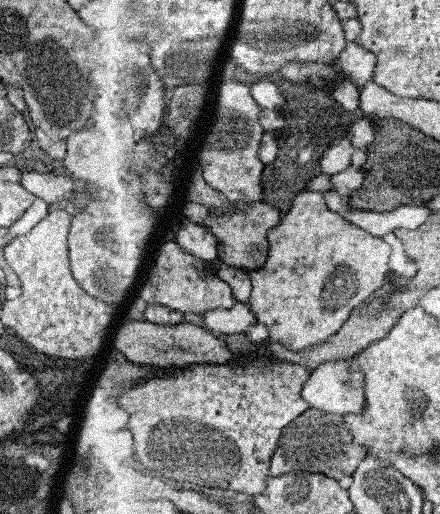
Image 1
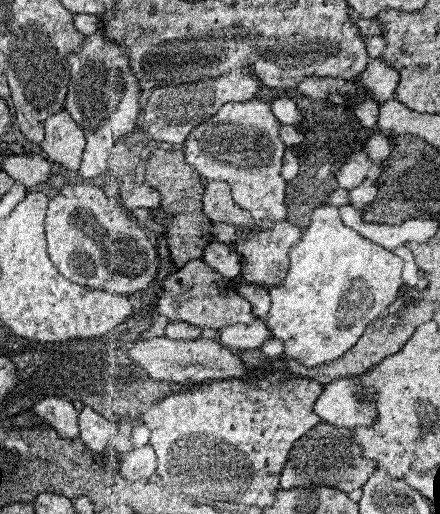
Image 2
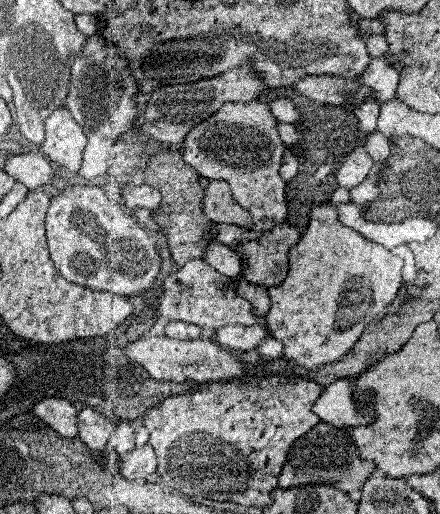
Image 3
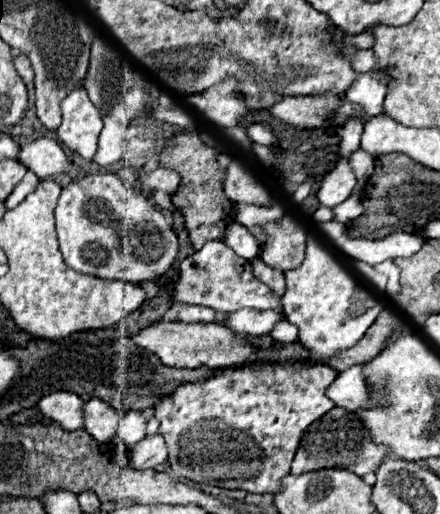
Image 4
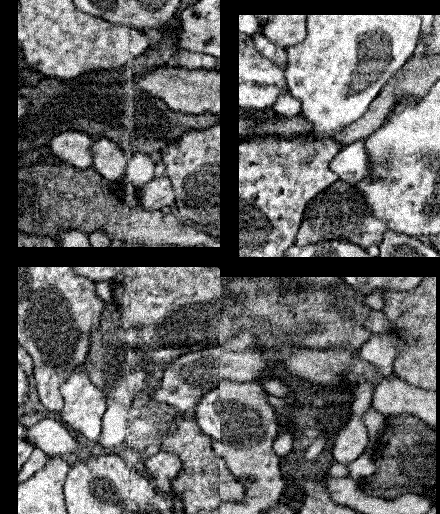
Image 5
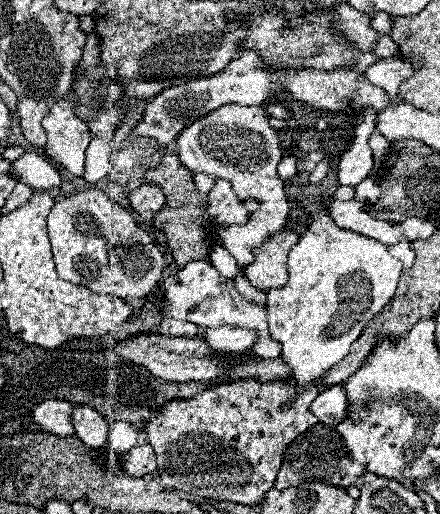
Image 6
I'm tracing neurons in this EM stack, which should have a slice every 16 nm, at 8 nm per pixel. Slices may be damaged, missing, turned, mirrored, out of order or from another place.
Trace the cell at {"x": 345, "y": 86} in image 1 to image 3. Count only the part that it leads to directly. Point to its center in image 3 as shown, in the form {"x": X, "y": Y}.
{"x": 368, "y": 113}

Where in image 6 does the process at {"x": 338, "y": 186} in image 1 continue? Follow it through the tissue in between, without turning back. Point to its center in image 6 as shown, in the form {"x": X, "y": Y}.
{"x": 367, "y": 191}

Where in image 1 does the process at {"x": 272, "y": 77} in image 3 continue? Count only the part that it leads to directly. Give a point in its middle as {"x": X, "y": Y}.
{"x": 272, "y": 12}

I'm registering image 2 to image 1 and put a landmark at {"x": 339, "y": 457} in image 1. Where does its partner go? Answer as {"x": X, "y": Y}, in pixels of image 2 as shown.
{"x": 350, "y": 470}

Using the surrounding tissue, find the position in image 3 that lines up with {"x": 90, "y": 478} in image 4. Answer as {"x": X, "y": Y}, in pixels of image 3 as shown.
{"x": 83, "y": 485}

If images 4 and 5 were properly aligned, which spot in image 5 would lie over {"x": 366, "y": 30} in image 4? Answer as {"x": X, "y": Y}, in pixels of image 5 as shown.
{"x": 375, "y": 293}

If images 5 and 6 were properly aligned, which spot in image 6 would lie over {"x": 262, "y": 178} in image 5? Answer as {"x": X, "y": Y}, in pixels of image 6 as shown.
{"x": 243, "y": 421}

